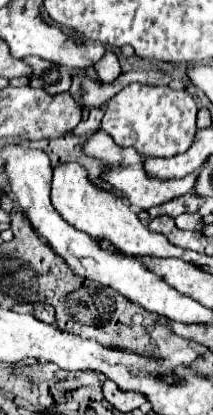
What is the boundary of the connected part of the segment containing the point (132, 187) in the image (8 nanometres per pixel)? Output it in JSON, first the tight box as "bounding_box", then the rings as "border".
{"bounding_box":[102,168,196,210],"border":[[[106,168],[102,178],[140,210],[148,210],[174,200],[176,196],[184,196],[184,192],[192,192],[196,182],[196,174],[188,174],[180,180],[156,180],[146,176],[140,168]]]}

